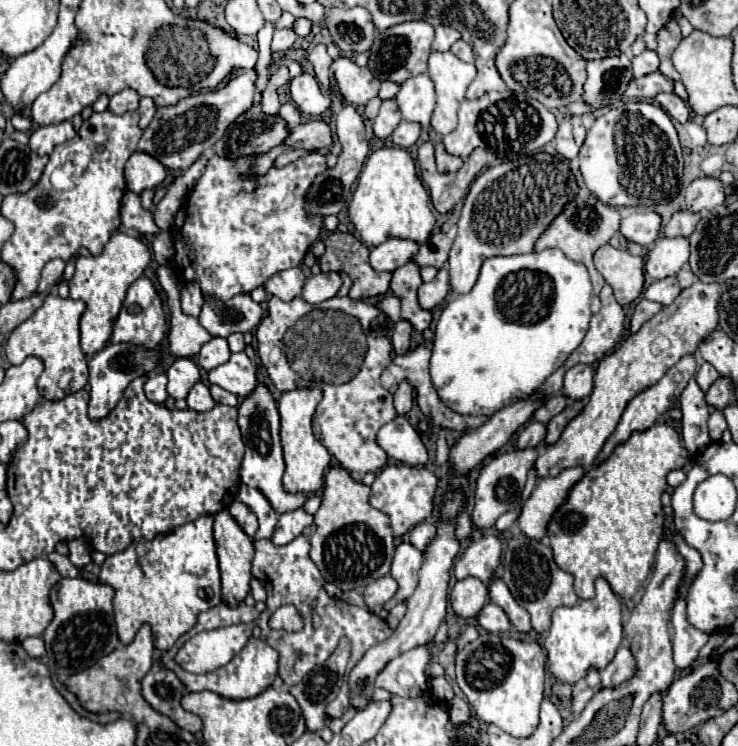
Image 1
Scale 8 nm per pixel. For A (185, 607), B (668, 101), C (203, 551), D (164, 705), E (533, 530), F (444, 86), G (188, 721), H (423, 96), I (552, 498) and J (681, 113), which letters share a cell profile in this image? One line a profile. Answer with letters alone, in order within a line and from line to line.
A C
B J
D G
E I
F
H

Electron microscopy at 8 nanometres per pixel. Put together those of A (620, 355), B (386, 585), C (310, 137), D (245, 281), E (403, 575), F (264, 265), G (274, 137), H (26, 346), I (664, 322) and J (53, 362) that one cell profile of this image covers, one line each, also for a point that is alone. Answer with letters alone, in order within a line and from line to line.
A I
B
C
D F
E
G
H J

